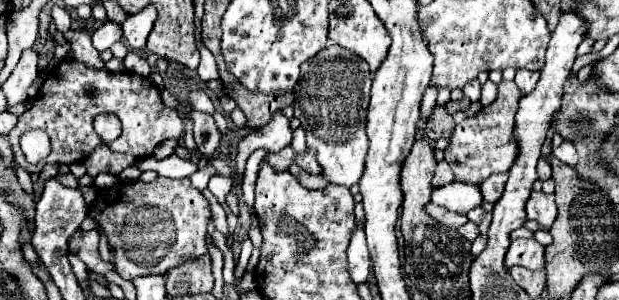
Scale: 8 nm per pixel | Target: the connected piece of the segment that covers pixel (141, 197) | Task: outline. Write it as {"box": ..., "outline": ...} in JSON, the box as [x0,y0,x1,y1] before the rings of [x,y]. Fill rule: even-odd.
{"box":[90,176,212,280],"outline":[[[158,176],[152,182],[120,182],[112,188],[100,190],[90,216],[106,232],[116,254],[112,264],[124,280],[160,274],[160,270],[172,270],[208,252],[206,226],[212,214],[206,198],[188,178],[176,180]]]}

